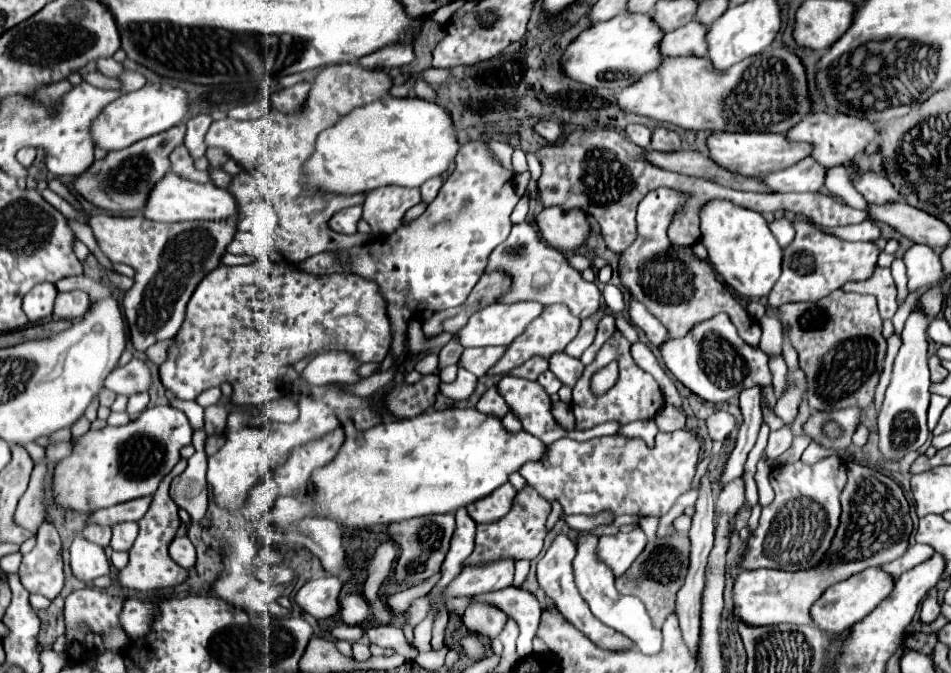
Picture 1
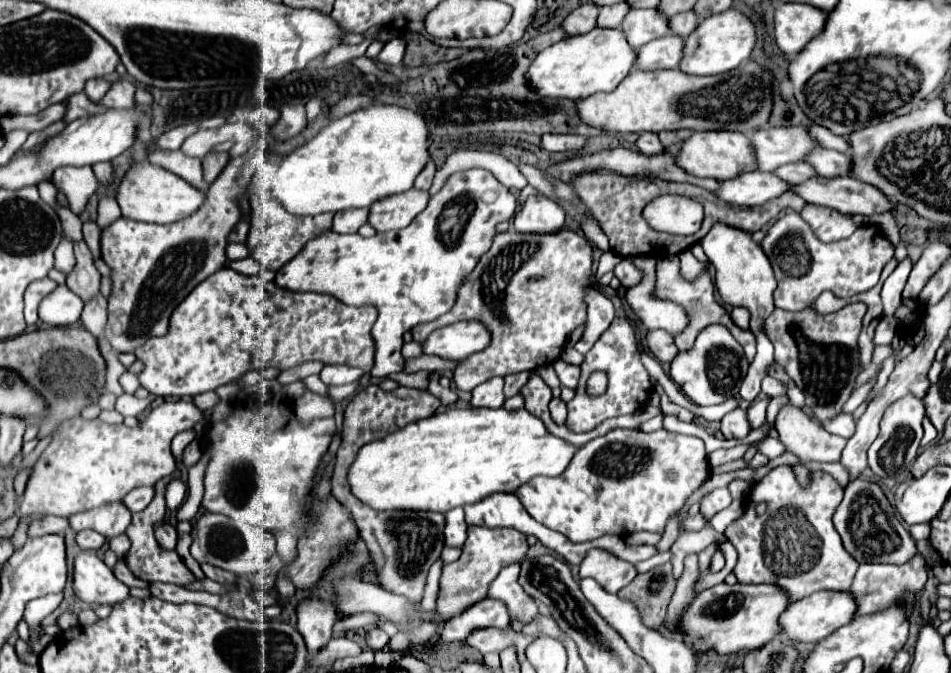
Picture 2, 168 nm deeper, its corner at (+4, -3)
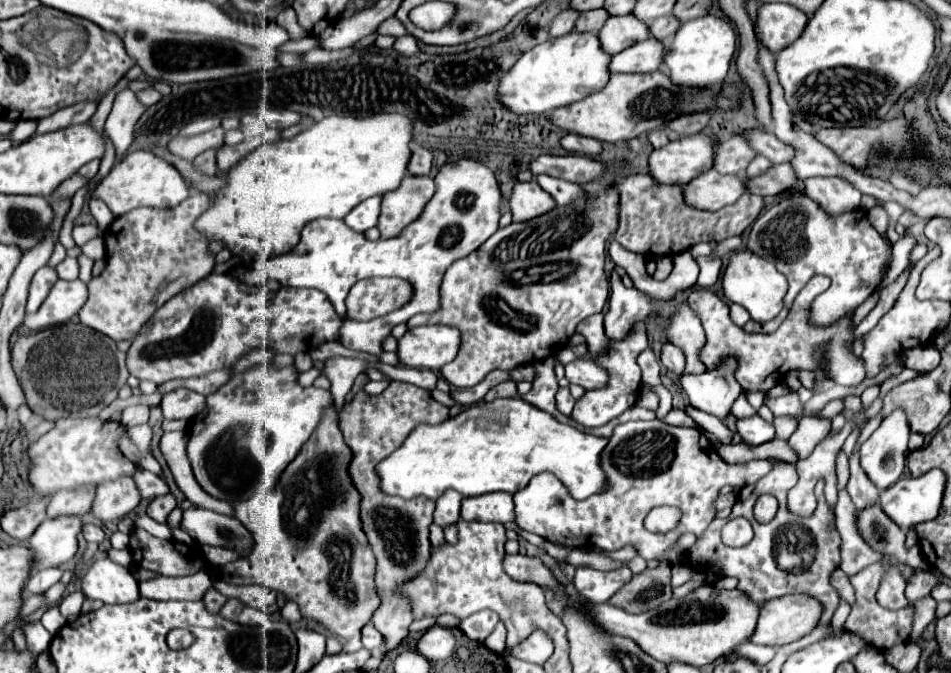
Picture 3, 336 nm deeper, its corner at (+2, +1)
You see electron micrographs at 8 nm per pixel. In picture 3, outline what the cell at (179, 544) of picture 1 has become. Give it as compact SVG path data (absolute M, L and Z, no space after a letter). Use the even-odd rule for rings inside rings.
M167 493L167 495L157 497L157 499L153 499L153 501L149 503L147 515L149 515L151 519L155 519L157 523L167 523L167 517L169 517L169 513L175 509L175 505L177 505L177 503L175 503L173 495Z

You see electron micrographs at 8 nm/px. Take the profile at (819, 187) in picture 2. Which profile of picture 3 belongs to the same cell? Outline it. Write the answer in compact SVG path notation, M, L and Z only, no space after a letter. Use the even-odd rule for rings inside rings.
M789 163L773 165L773 169L769 169L765 175L753 177L749 185L749 193L771 197L789 191L791 187L795 187L795 183L797 183L797 175Z

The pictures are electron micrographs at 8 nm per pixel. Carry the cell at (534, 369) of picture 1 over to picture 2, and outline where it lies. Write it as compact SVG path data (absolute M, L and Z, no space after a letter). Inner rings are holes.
M521 371L521 373L507 375L507 377L505 377L505 389L503 389L505 399L517 395L517 393L521 391L521 387L527 383L527 379L529 379L529 371Z

